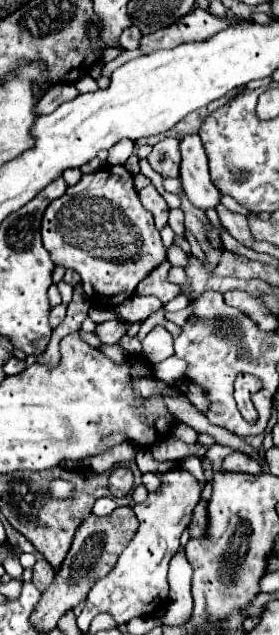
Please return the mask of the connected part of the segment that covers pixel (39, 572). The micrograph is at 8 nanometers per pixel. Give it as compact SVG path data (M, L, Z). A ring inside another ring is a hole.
M43 557L43 559L39 559L37 563L35 563L35 567L33 567L33 585L39 589L39 591L45 591L45 587L53 581L53 577L55 577L55 569L53 569L53 565Z

